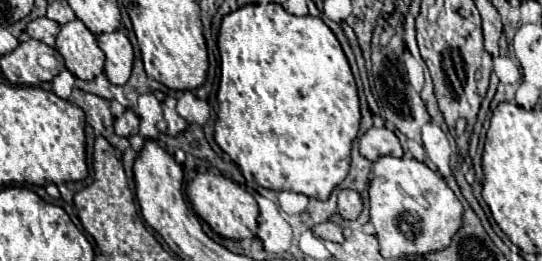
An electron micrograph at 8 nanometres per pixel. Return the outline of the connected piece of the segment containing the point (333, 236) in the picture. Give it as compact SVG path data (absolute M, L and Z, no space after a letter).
M332 220L324 222L324 224L316 224L312 226L312 232L314 236L322 238L322 240L330 240L330 242L344 242L344 236L342 236L342 228L338 224L334 224Z

